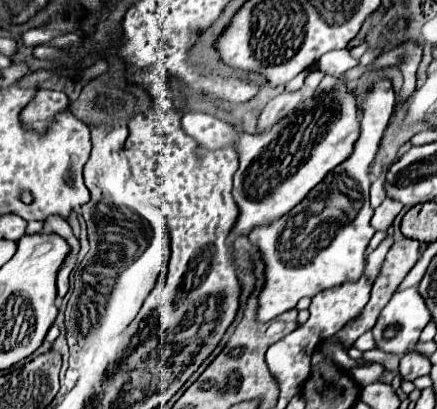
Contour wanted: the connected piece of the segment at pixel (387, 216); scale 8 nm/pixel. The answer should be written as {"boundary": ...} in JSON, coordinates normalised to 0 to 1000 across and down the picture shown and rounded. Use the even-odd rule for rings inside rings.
{"boundary":[[[881,484],[881,489],[876,489],[876,499],[858,513],[854,538],[849,538],[849,553],[854,553],[858,562],[886,567],[886,562],[895,557],[899,538],[913,528],[913,518],[918,518],[918,513],[922,513],[922,509],[913,509],[913,504],[908,504],[908,494],[895,494],[890,484]]]}

